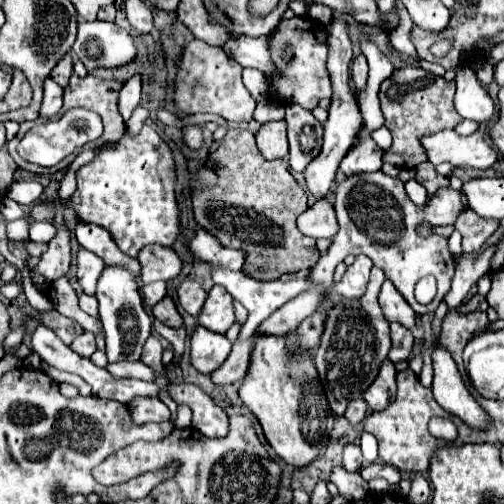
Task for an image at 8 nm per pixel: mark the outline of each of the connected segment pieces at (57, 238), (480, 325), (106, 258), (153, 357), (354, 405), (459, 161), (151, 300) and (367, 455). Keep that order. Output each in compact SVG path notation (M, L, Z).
M62 221L62 225L56 229L54 239L48 243L48 251L40 257L38 265L34 269L30 269L30 275L34 277L34 273L42 275L48 281L56 281L60 277L64 277L70 269L70 261L72 261L72 245L70 245L70 233L72 229L68 227L66 221Z
M472 311L472 313L448 313L444 317L442 325L442 335L440 335L440 347L450 351L452 359L458 365L460 375L464 375L464 365L462 365L462 349L460 349L460 339L472 339L474 333L486 331L490 327L490 319L482 311Z
M78 225L76 227L76 239L84 249L96 253L104 261L105 265L124 267L135 277L139 276L141 265L138 259L122 253L116 247L116 243L112 241L112 237L108 237L106 229L100 229L96 225Z
M153 335L146 340L144 344L141 361L153 369L154 375L156 375L156 385L160 389L160 397L162 401L168 405L168 409L172 411L172 421L177 418L177 403L168 395L168 385L170 385L170 379L168 379L168 371L166 371L166 365L162 363L162 343L160 339Z
M354 399L354 401L347 406L344 416L350 423L358 424L366 417L367 409L368 406L364 399Z
M488 121L481 123L480 128L468 137L460 137L448 129L422 137L428 161L434 166L450 161L454 167L472 167L472 169L492 167L500 159L500 155L494 147L490 147L484 141L488 123Z
M152 283L152 285L142 285L140 287L140 293L142 293L142 299L146 305L154 307L164 295L166 295L166 285L164 283Z
M362 433L360 447L362 447L362 455L364 455L366 465L374 463L378 459L378 441L376 441L376 437L372 437L370 433Z

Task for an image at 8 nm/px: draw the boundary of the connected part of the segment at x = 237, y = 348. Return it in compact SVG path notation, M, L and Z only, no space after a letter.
M248 339L244 343L234 343L228 359L210 375L214 385L222 387L222 385L236 383L236 381L244 379L244 373L248 371L248 357L252 351L252 341L254 339Z

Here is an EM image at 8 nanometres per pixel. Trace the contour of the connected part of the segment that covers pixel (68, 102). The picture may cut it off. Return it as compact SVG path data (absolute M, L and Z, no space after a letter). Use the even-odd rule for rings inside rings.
M72 75L70 85L64 89L64 111L72 107L84 107L98 113L104 121L106 141L118 141L126 133L124 119L116 109L116 97L122 89L122 83L100 79L94 75L86 75L84 79Z

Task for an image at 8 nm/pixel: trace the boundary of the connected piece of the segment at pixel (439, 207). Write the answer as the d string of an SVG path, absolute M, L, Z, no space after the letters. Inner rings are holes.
M382 171L376 173L366 173L360 177L350 177L342 181L336 189L336 215L338 215L338 225L340 231L336 233L328 253L320 257L320 261L314 265L310 277L312 281L320 283L318 287L310 289L308 293L302 293L302 297L294 297L288 301L288 305L280 307L276 313L272 313L260 327L258 333L266 335L284 335L288 331L294 331L308 315L312 315L324 297L324 293L330 287L332 273L340 261L344 261L346 255L368 255L376 267L384 271L384 275L396 285L396 289L404 295L408 305L418 313L434 313L444 295L450 289L450 281L454 275L454 255L448 251L448 241L440 237L438 233L430 233L426 237L418 235L418 225L420 223L430 223L434 225L448 225L454 223L456 217L462 211L460 203L460 191L454 189L440 189L432 199L428 199L426 207L414 205L406 191L404 183L394 177L386 177ZM434 275L438 281L438 295L434 297L432 303L420 305L414 297L414 287L418 279Z

